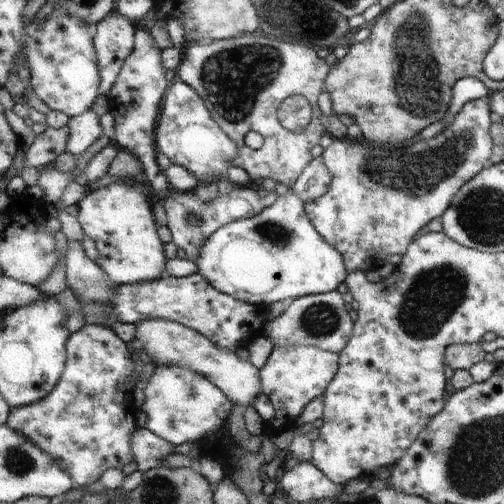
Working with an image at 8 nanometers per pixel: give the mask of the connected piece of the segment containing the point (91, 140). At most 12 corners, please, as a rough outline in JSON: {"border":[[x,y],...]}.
{"border":[[100,116],[71,118],[68,152],[81,157],[103,136]]}

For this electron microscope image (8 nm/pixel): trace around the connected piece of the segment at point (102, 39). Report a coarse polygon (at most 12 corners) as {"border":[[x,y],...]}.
{"border":[[117,12],[95,44],[109,96],[135,52],[136,26]]}

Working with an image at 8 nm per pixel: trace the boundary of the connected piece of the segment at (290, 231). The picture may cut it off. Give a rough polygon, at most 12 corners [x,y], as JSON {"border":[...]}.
{"border":[[290,188],[220,228],[200,273],[266,306],[337,290],[338,250]]}

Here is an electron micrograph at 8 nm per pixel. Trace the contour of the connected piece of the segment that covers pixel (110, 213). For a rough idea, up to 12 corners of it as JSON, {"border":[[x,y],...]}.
{"border":[[116,182],[78,207],[118,286],[167,276],[154,201]]}

